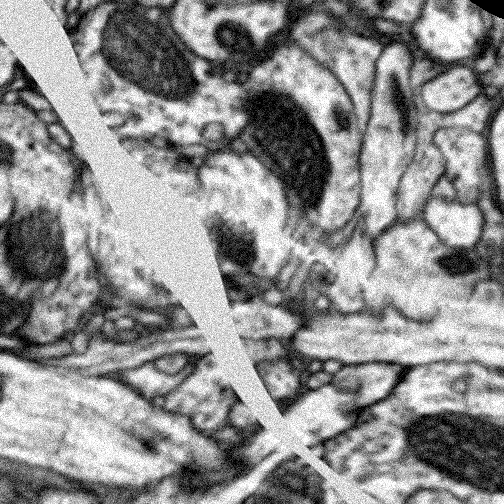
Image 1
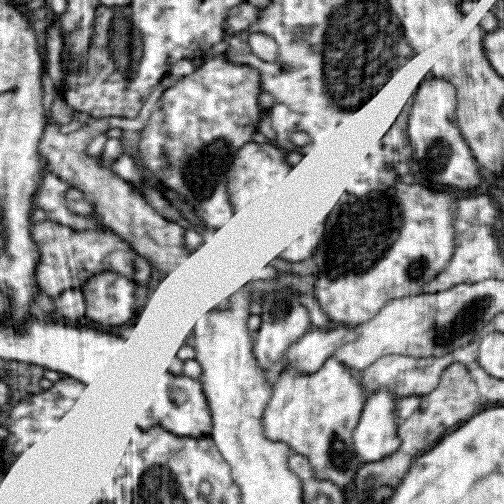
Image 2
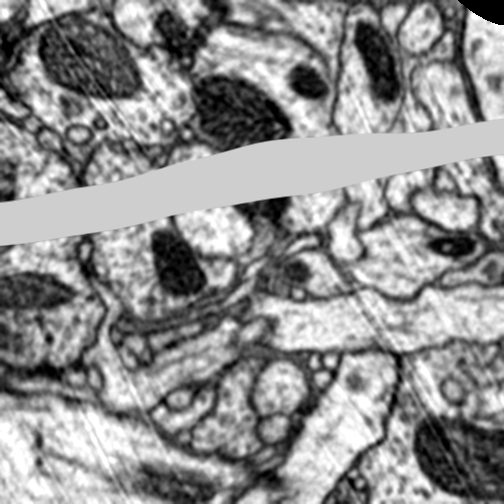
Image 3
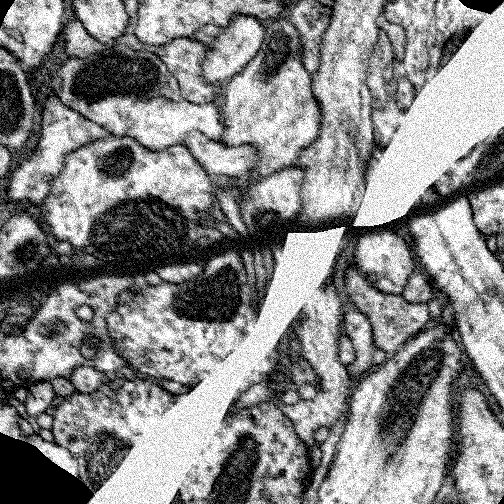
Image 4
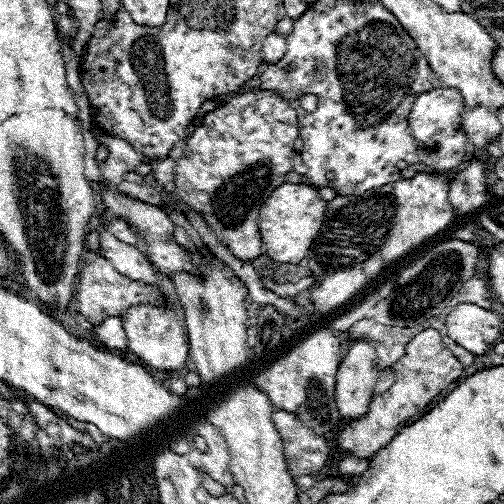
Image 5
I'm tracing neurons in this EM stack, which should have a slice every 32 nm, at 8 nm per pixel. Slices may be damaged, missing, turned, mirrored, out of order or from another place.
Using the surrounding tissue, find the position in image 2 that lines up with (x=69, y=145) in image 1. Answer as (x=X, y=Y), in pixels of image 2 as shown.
(x=235, y=34)

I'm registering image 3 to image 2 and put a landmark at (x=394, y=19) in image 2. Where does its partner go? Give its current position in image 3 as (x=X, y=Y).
(x=66, y=20)

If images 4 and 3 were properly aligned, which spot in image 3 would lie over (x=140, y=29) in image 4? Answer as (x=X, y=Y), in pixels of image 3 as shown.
(x=420, y=72)

